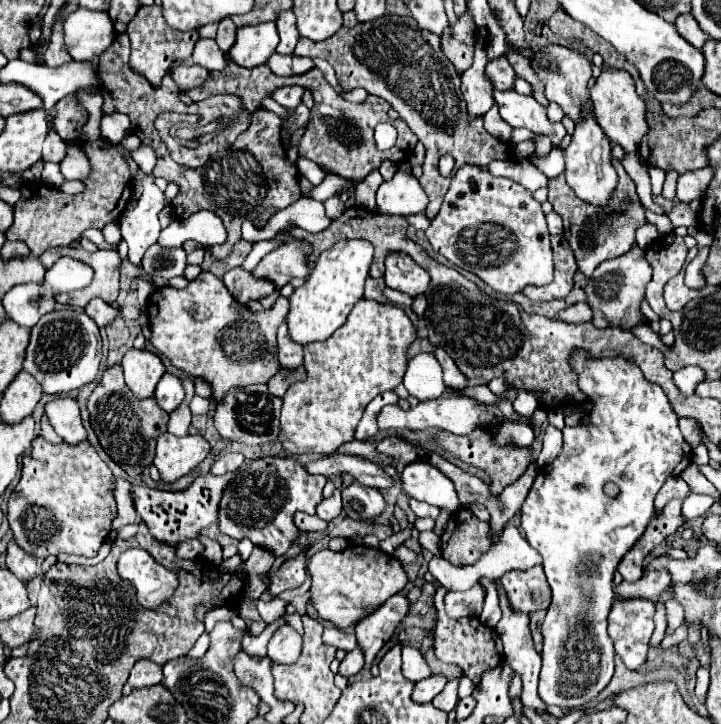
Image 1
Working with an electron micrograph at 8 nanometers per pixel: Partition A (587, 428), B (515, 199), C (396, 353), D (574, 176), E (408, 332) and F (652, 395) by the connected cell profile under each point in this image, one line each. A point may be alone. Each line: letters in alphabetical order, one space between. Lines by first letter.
A F
B
C E
D

